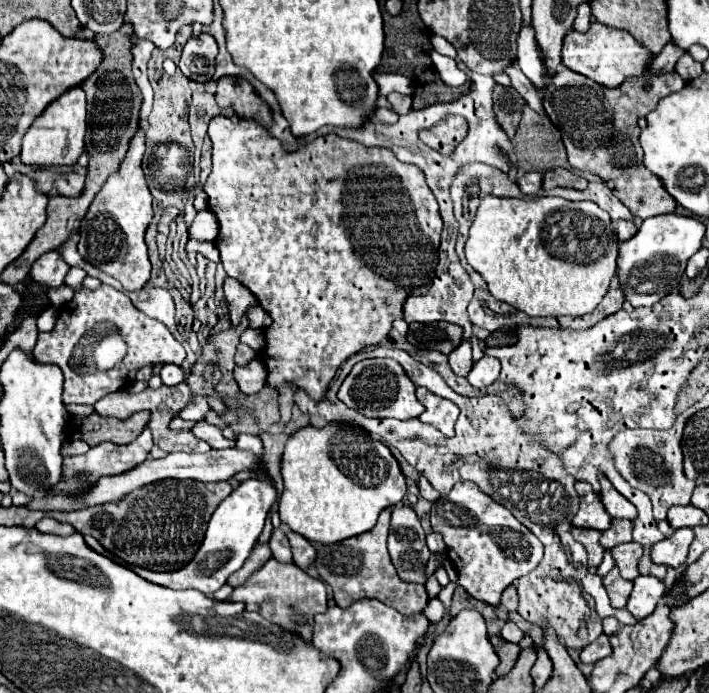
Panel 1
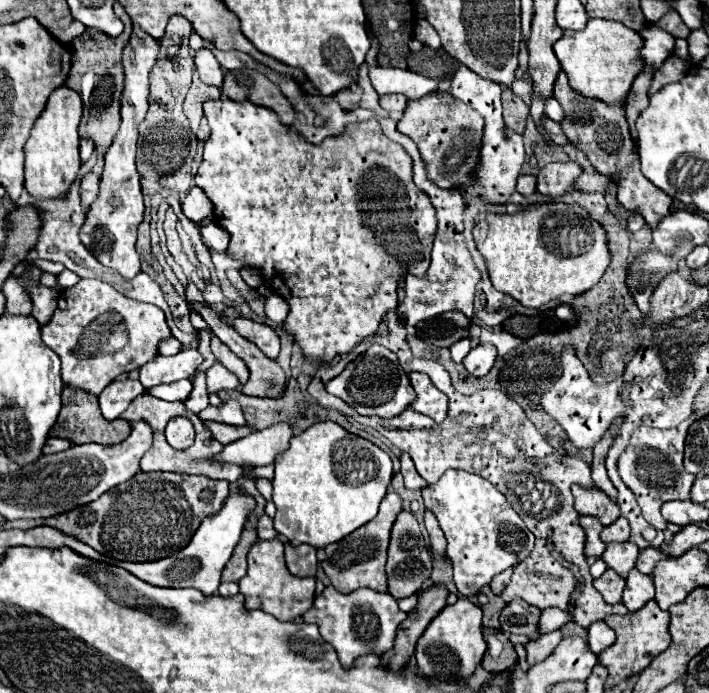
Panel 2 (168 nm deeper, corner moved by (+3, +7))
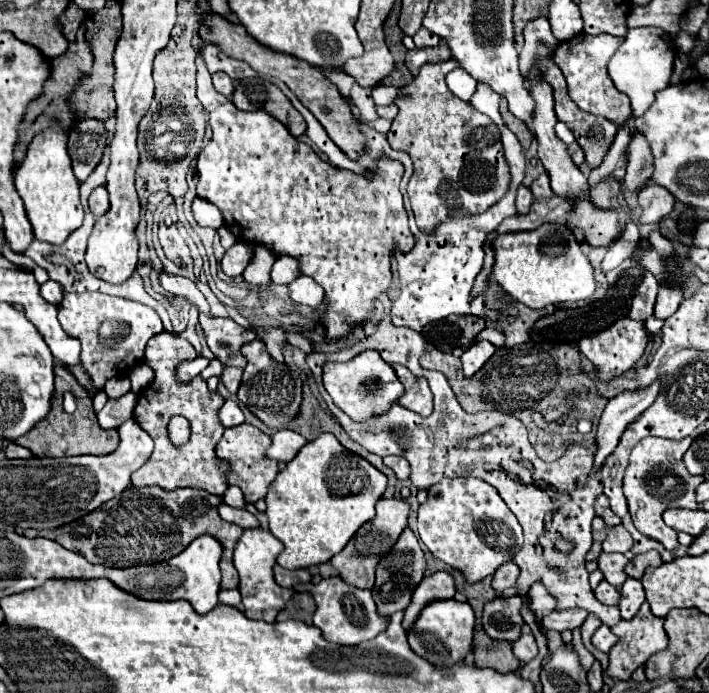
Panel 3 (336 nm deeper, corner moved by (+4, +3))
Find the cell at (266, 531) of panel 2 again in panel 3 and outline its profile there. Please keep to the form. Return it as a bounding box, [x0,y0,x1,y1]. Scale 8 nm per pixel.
[219,504,261,530]

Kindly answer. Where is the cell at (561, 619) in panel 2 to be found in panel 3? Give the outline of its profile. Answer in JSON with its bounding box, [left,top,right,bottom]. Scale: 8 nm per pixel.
[541,610,587,632]

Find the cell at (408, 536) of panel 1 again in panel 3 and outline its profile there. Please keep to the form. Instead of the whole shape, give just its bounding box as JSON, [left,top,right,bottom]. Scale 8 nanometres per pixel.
[373,528,425,616]

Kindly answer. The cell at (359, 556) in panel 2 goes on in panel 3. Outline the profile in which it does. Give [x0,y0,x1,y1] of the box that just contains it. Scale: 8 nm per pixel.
[331,498,409,590]

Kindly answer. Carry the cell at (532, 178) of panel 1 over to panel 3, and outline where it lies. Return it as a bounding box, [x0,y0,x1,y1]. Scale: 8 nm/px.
[517,186,533,214]

